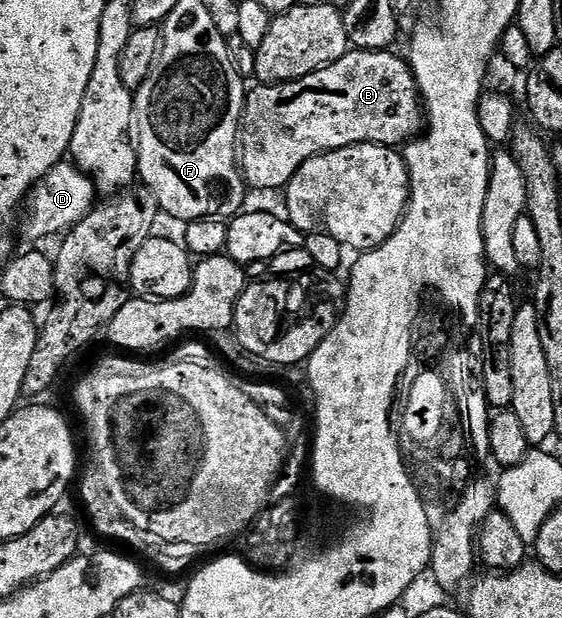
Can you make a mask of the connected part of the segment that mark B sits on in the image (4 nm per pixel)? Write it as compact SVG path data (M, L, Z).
M351 49L344 57L340 57L327 67L320 68L316 73L312 73L303 79L297 79L291 83L271 83L269 85L258 85L247 94L246 108L242 111L242 126L240 128L240 166L242 174L251 188L259 187L262 191L274 191L285 188L292 176L308 161L317 155L323 155L325 151L335 151L351 147L357 143L378 143L382 147L397 148L407 141L413 140L424 127L424 99L420 94L417 80L414 79L414 72L410 69L410 64L405 58L393 55L393 50L384 51L359 51Z

